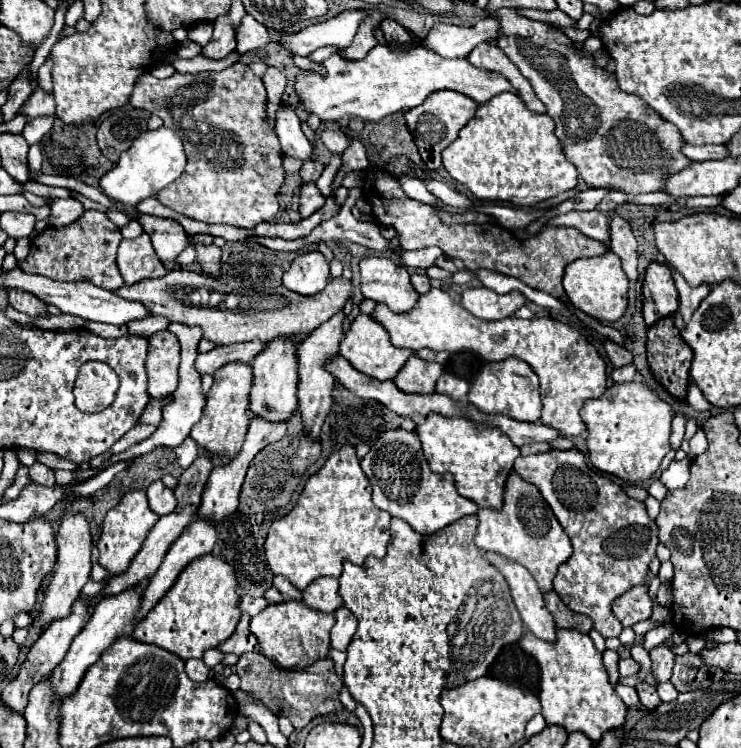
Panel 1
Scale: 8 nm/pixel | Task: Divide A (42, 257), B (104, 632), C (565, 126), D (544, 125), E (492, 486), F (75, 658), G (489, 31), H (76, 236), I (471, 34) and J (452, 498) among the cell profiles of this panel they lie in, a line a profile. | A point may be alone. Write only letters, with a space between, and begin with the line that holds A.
A H
B F
C
D
E
G I
J

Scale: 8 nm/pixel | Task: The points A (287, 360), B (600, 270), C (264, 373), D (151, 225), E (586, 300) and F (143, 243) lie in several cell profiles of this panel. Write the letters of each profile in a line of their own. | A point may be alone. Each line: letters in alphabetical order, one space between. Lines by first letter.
A C
B E
D
F

